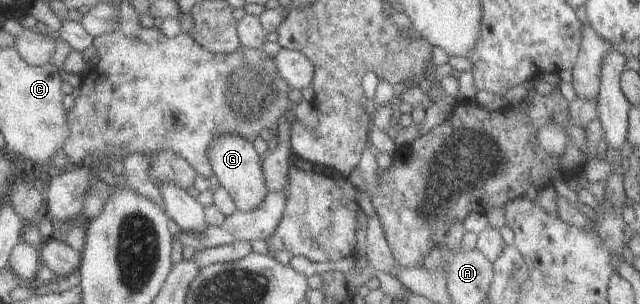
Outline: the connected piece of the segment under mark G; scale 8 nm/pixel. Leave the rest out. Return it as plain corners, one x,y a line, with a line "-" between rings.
216,135
210,143
210,147
206,150
208,163
211,167
212,174
217,179
217,185
222,186
231,197
235,205
235,209
241,212
252,211
268,193
261,173
261,158
256,154
252,142
243,137
236,137
235,135

